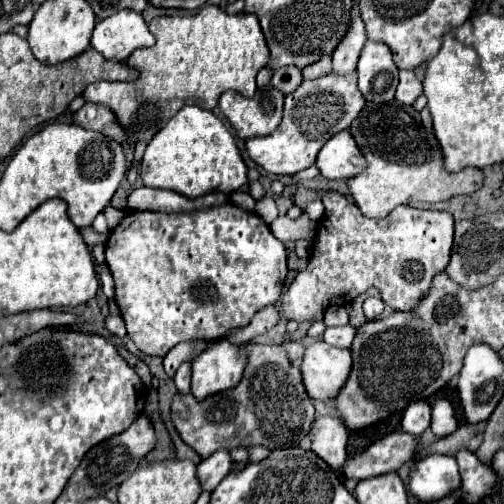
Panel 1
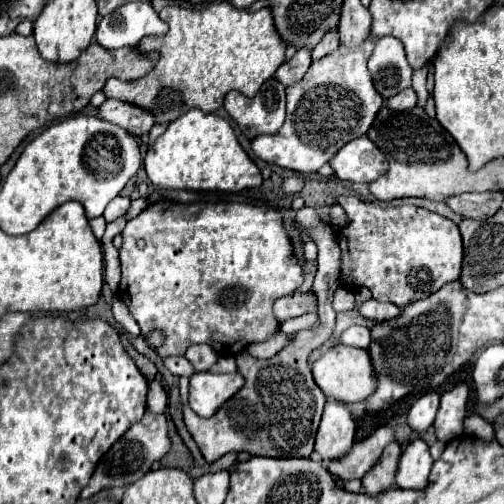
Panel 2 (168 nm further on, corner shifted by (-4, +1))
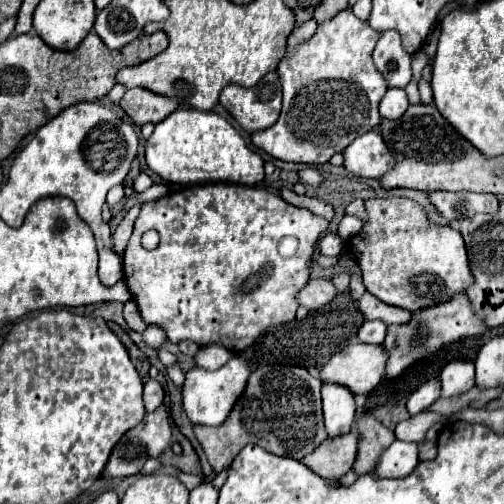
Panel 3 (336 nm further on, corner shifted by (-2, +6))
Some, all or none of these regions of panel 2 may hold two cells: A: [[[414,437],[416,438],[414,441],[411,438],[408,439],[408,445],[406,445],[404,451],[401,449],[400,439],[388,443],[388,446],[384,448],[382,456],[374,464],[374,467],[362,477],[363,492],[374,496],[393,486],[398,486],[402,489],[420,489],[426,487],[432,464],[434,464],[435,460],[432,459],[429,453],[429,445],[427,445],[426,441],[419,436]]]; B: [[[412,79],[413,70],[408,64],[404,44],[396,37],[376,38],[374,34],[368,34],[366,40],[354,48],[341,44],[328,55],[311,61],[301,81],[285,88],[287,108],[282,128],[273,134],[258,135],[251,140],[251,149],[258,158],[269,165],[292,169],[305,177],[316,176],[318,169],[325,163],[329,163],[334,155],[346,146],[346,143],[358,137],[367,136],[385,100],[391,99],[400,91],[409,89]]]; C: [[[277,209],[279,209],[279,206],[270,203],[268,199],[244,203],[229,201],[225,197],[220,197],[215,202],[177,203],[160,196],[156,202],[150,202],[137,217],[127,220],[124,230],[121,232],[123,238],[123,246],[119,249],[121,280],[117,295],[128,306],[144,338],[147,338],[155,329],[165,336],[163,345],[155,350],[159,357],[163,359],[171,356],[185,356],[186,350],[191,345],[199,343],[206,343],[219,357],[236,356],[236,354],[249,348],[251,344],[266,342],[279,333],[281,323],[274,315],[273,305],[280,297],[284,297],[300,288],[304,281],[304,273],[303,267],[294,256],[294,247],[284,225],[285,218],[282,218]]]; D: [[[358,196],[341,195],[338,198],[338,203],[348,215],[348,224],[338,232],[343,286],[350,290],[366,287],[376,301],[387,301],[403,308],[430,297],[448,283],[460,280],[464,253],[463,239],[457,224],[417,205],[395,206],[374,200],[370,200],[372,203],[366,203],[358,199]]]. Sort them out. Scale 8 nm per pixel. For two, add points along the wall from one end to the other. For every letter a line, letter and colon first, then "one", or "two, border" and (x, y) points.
A: two, border (402, 451), (399, 454), (394, 475), (396, 485)
B: two, border (377, 38), (366, 66), (371, 74), (374, 88), (385, 99)
C: one
D: one

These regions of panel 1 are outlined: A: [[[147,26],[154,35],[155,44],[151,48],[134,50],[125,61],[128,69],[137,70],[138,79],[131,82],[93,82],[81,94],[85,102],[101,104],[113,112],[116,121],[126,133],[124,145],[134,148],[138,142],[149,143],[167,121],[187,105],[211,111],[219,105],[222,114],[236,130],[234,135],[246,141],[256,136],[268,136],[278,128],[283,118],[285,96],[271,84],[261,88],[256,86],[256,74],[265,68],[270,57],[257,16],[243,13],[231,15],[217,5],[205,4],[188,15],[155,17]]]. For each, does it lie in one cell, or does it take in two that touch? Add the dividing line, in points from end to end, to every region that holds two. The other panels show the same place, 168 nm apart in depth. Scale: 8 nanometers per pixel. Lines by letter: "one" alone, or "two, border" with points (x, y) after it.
A: two, border (257, 88), (250, 97), (241, 95), (232, 89), (227, 89), (219, 96), (219, 104)

